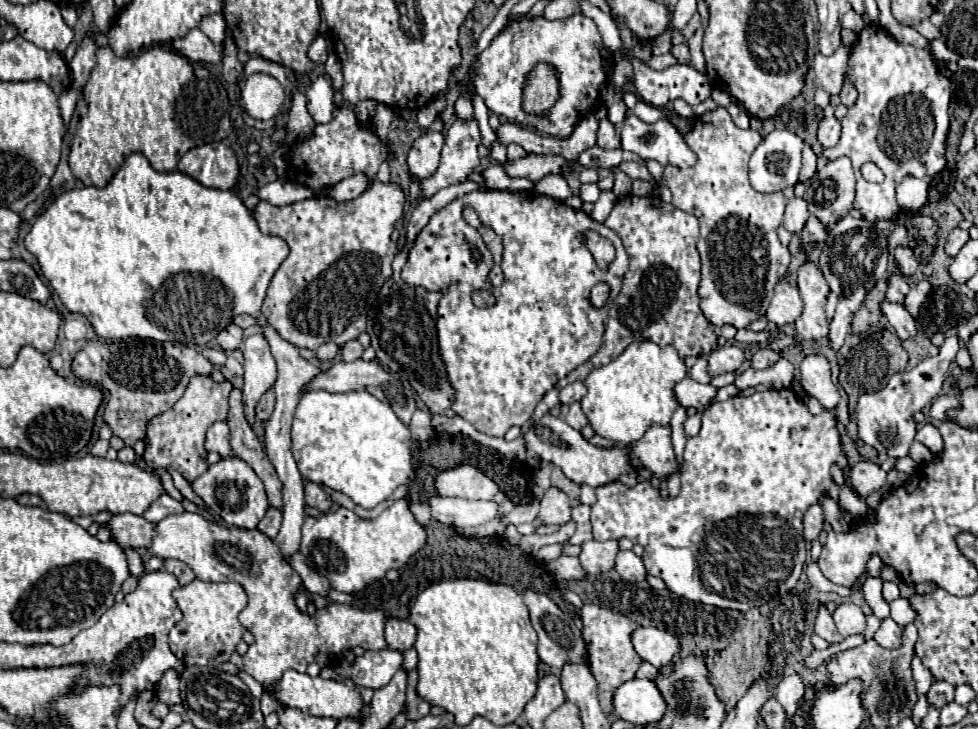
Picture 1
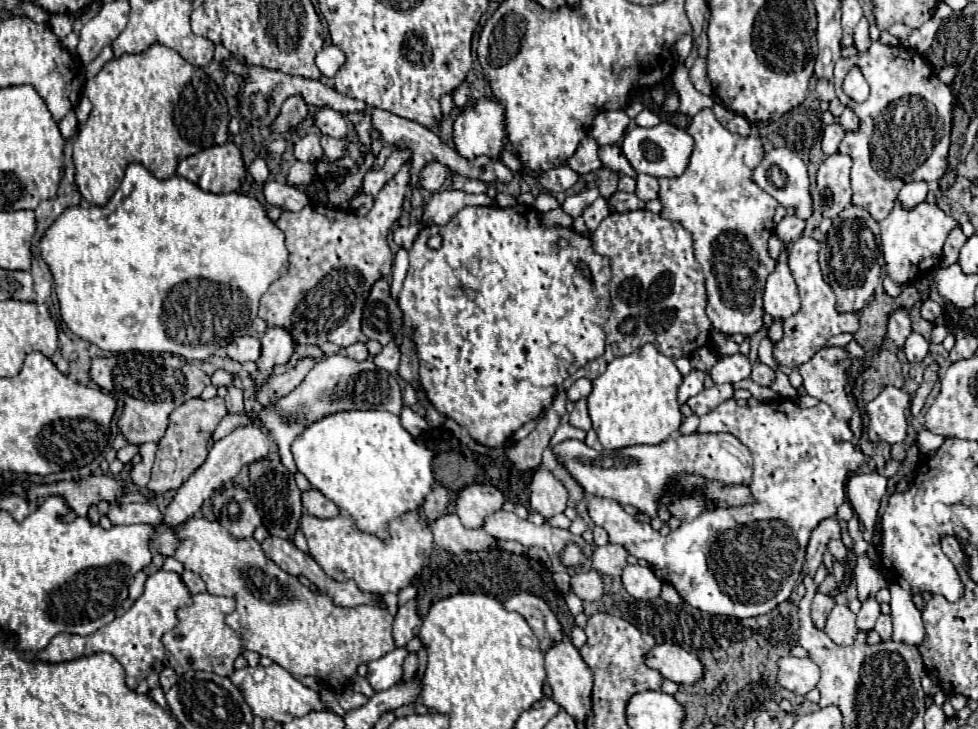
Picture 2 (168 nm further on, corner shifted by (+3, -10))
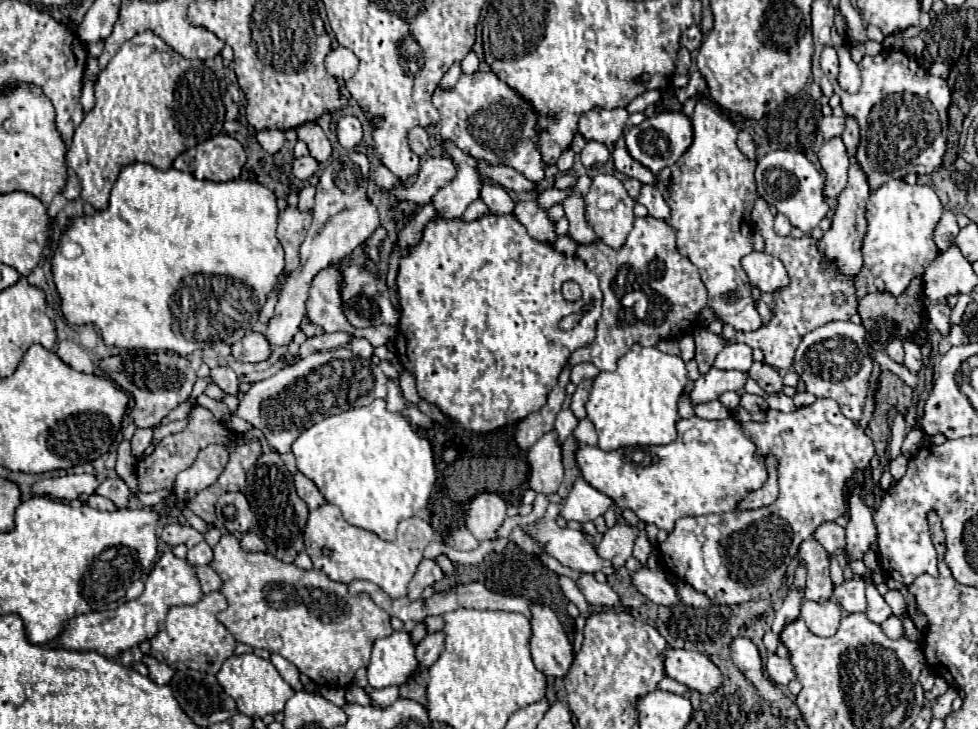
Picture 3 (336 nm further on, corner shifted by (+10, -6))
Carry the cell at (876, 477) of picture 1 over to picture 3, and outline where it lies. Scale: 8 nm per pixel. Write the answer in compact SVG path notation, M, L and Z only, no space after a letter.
M858 484L848 494L848 526L846 526L846 550L852 558L862 560L868 546L876 540L876 526L872 512L864 502L864 484Z

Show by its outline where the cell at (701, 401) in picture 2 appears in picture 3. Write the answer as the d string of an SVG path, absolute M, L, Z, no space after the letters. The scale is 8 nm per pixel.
M710 368L710 372L702 374L692 392L688 394L690 396L690 402L692 404L702 404L702 402L710 402L710 400L716 400L720 398L724 392L728 390L738 390L744 386L746 382L746 374L742 372L734 372L734 370L716 370L716 368Z

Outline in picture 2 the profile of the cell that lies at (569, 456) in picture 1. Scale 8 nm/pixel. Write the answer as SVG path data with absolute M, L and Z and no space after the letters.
M675 434L663 444L657 446L629 446L621 450L593 450L585 442L565 440L555 446L555 454L559 462L571 472L571 476L583 486L587 494L603 496L619 502L621 506L635 506L649 518L655 518L661 500L671 496L667 504L671 516L679 520L693 520L701 512L709 508L717 508L717 502L707 500L703 494L675 494L675 476L679 474L697 474L709 482L721 482L727 486L735 484L751 484L753 476L753 460L749 448L745 448L733 434Z

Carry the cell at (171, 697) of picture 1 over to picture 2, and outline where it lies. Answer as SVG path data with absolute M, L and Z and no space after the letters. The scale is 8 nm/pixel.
M163 668L161 670L161 674L159 674L159 682L161 682L161 686L163 686L163 690L169 690L175 682L177 682L177 674L175 674L175 670L173 668Z

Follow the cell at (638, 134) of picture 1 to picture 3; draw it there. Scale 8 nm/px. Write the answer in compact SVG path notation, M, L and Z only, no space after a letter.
M660 112L656 116L646 118L640 126L628 128L624 134L624 142L626 142L630 156L654 174L674 164L682 156L682 152L686 152L686 148L690 146L690 140L692 140L690 118L684 116L682 112Z

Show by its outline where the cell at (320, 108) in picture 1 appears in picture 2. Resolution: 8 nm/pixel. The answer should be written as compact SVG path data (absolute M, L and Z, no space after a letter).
M321 108L317 114L315 114L315 124L317 128L327 134L327 136L333 136L333 138L347 138L349 136L349 122L347 118L343 120L345 116L331 110L331 108Z

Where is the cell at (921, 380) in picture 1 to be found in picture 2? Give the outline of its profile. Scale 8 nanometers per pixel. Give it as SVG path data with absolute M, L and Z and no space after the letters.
M887 386L873 402L867 404L869 414L869 440L877 442L903 442L907 436L907 410L911 406L911 398L895 388Z

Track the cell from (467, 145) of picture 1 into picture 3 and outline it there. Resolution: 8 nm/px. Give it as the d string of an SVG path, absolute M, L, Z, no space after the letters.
M476 72L472 76L462 74L454 90L444 92L436 88L432 104L442 116L440 136L454 142L462 152L490 164L512 166L532 182L544 178L542 156L536 148L536 116L532 108L510 86L498 80L494 72Z

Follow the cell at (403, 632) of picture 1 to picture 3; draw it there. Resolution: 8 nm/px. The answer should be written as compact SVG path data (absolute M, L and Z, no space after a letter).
M422 560L410 586L408 586L408 600L414 602L422 596L422 590L426 586L432 586L434 582L440 582L444 578L444 572L440 570L440 566L434 560Z

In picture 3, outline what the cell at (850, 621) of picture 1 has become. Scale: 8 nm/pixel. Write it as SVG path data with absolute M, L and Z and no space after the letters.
M804 600L800 608L800 616L806 620L808 628L816 636L834 636L842 620L842 608L832 600L826 600L822 604Z

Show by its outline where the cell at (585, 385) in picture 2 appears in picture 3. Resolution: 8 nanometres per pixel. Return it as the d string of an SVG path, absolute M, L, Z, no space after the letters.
M578 364L572 368L570 372L570 382L572 384L580 384L582 380L592 380L594 376L598 376L598 368L594 368L594 364Z

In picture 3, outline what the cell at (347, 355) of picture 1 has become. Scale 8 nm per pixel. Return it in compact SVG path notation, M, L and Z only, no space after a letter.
M354 338L352 342L350 342L350 350L354 352L354 354L358 354L358 356L366 356L366 358L370 358L372 356L372 344L368 342L368 340L364 340L364 338Z

